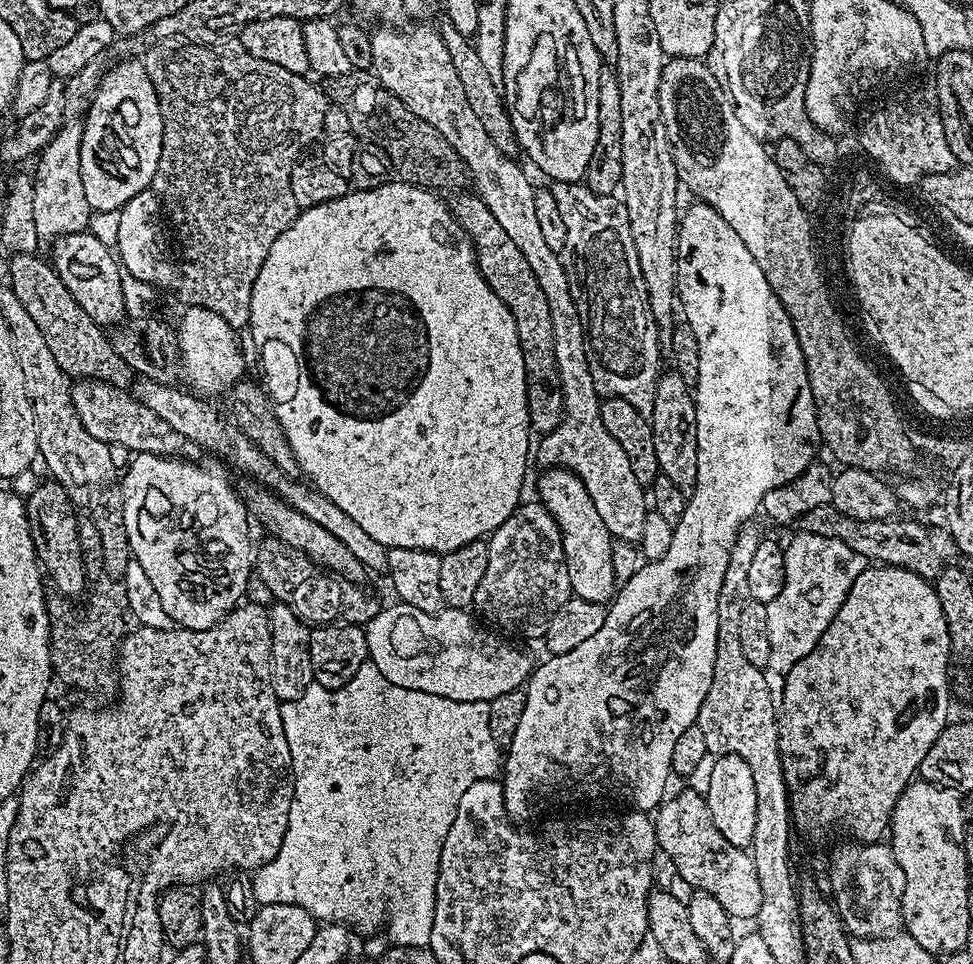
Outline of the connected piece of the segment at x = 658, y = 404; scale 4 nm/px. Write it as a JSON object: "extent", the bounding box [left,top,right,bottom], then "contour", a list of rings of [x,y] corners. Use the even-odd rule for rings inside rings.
{"extent":[652,370,698,494],"contour":[[[674,370],[661,375],[654,394],[652,411],[652,433],[654,454],[658,454],[660,475],[670,478],[678,490],[690,494],[698,482],[698,442],[696,441],[696,401],[690,386]]]}

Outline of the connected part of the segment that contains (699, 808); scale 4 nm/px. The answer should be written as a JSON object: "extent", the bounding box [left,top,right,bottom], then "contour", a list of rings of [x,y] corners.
{"extent":[654,790,762,921],"contour":[[[684,790],[681,796],[669,795],[664,803],[654,812],[656,825],[656,843],[659,851],[668,855],[673,864],[674,872],[680,875],[695,888],[695,891],[705,892],[718,902],[722,902],[722,910],[726,910],[733,921],[755,921],[758,910],[762,906],[762,885],[758,882],[758,870],[754,870],[751,851],[734,846],[726,836],[718,834],[712,821],[712,812],[708,808],[707,799],[691,790]]]}

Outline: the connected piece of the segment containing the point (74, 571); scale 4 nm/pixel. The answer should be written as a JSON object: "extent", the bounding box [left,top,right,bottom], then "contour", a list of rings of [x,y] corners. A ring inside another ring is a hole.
{"extent":[26,478,90,598],"contour":[[[48,478],[45,481],[45,484],[38,485],[29,496],[26,496],[30,534],[34,538],[36,558],[51,587],[53,584],[56,587],[53,589],[59,595],[77,598],[76,596],[83,594],[84,587],[89,587],[90,584],[86,566],[82,566],[82,546],[78,546],[78,508],[57,480]]]}

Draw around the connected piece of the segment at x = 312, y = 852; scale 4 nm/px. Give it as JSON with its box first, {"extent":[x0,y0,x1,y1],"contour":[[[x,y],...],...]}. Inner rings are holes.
{"extent":[252,662,502,947],"contour":[[[369,662],[363,664],[358,674],[354,674],[354,678],[350,678],[350,682],[346,682],[346,686],[341,688],[323,688],[321,684],[314,682],[302,698],[281,703],[280,717],[292,759],[290,818],[276,857],[261,868],[255,869],[253,876],[256,877],[252,880],[252,892],[256,895],[255,903],[257,905],[297,904],[302,906],[302,910],[310,913],[317,922],[343,924],[353,929],[356,927],[358,931],[364,932],[363,934],[376,934],[383,930],[393,945],[428,947],[430,934],[434,930],[434,906],[440,877],[442,846],[446,842],[446,834],[450,834],[450,826],[454,826],[454,814],[458,814],[458,802],[462,794],[470,790],[475,780],[493,779],[502,768],[502,750],[490,735],[488,701],[454,702],[454,698],[438,698],[438,694],[422,694],[418,690],[406,690],[382,678],[382,670],[378,670],[378,666]]]}

